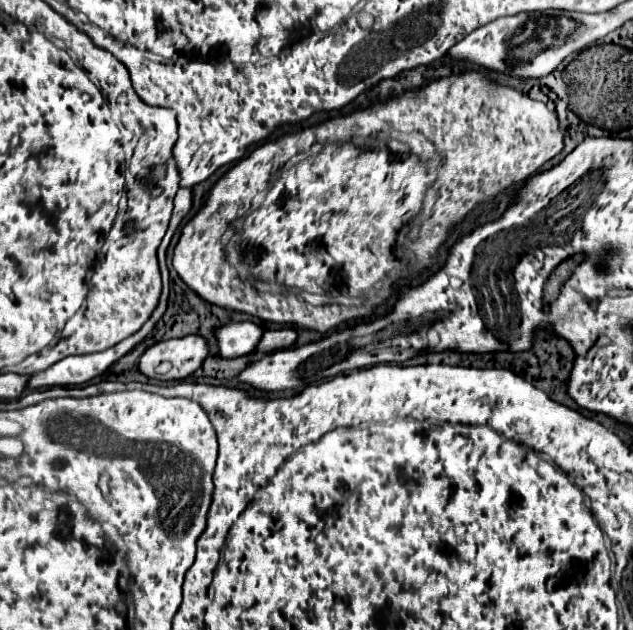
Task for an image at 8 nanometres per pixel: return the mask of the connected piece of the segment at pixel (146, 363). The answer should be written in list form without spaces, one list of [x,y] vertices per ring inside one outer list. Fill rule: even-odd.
[[[189,334],[177,340],[163,340],[141,356],[139,370],[157,380],[183,380],[205,362],[209,344],[203,336]]]

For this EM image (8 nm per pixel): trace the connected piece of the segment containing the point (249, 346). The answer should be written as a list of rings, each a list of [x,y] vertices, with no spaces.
[[[231,322],[217,328],[219,354],[223,358],[239,358],[257,350],[263,328],[253,322]]]

